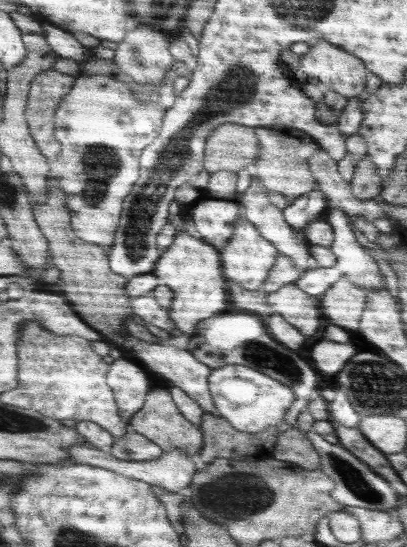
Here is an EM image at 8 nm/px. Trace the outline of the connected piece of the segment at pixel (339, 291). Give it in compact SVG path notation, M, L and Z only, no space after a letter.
M347 278L337 280L335 286L323 294L323 308L329 320L349 330L359 328L366 301L365 290L351 284Z

